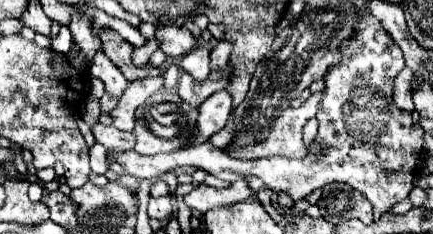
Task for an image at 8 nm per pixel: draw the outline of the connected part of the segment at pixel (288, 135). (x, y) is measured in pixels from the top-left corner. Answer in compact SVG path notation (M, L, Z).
M323 91L313 93L301 107L293 109L287 107L281 117L277 117L277 121L273 123L269 137L263 141L257 141L255 145L247 145L243 149L235 149L229 147L225 149L225 153L241 157L241 159L253 159L253 157L269 157L269 155L283 155L289 159L303 159L309 155L309 151L305 151L303 145L303 125L315 117L317 113L317 105L323 99Z

